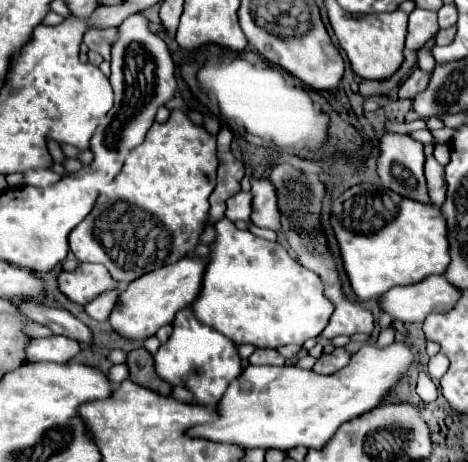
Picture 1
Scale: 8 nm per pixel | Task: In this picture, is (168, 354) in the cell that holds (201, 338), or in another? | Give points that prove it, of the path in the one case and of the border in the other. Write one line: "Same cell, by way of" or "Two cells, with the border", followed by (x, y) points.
Same cell, by way of (177, 366), (168, 361)

